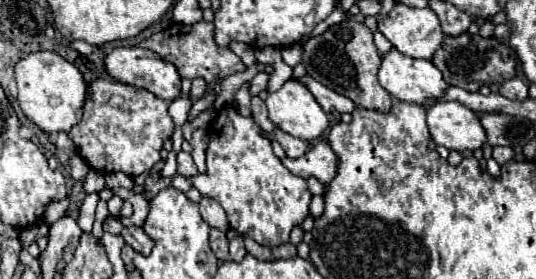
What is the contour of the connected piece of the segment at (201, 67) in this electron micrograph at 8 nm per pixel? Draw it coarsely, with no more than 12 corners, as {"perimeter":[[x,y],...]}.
{"perimeter":[[214,22],[172,24],[140,46],[206,82],[244,72]]}

